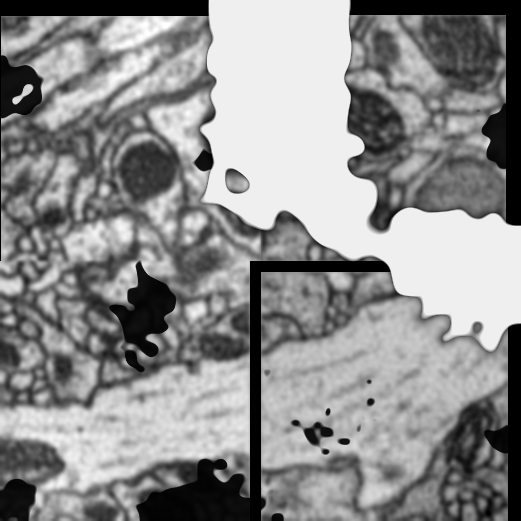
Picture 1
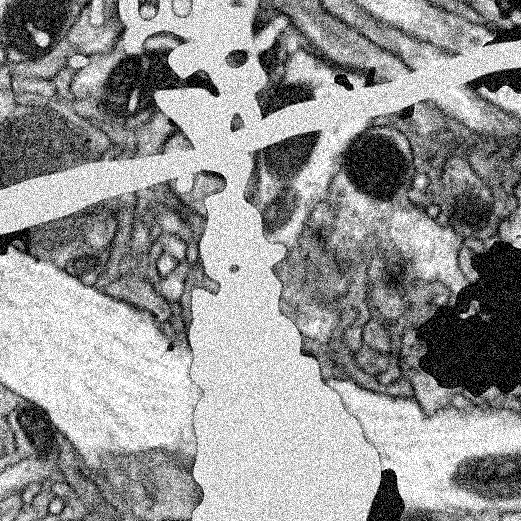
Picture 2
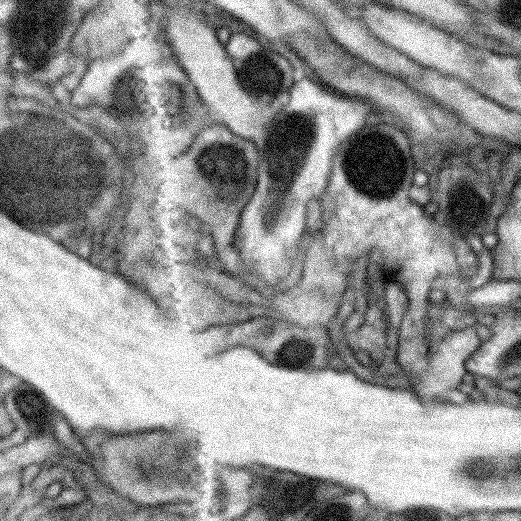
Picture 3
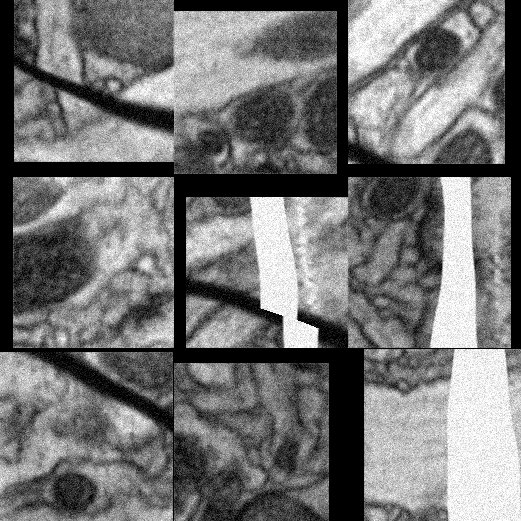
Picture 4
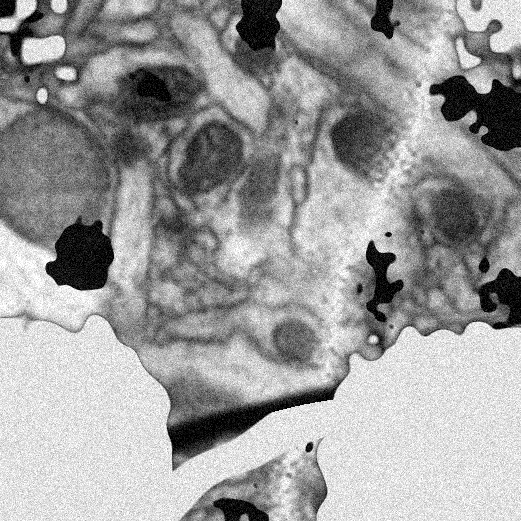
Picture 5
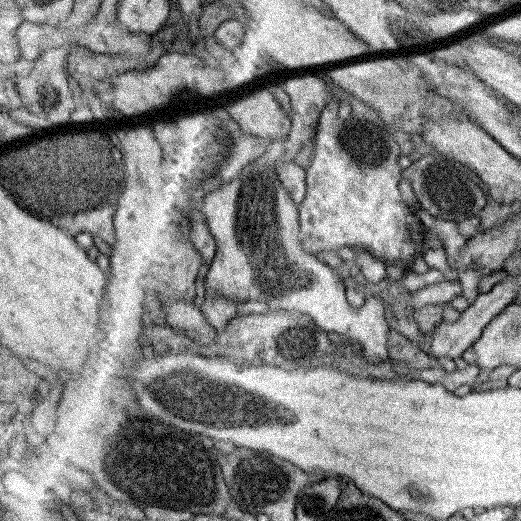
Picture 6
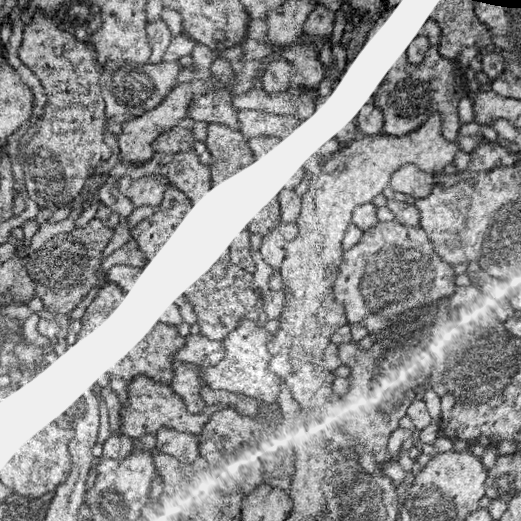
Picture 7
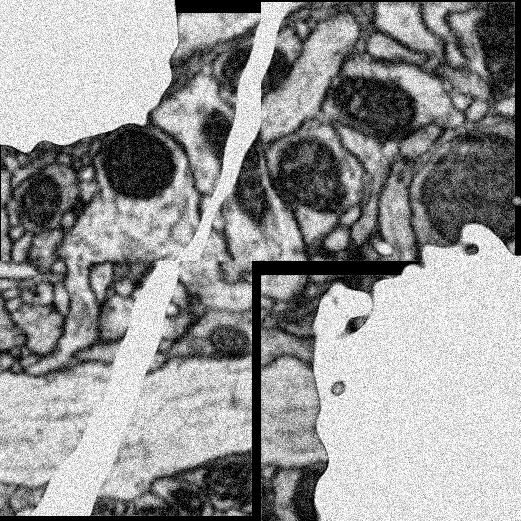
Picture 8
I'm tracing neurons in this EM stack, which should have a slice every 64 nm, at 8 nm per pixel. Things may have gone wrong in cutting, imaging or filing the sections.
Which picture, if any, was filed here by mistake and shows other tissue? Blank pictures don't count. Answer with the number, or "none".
7

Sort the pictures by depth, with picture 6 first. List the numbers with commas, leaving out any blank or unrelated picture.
6, 4, 5, 8, 3, 2, 1

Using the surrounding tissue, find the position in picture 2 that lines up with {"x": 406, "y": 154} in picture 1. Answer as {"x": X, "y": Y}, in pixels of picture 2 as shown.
{"x": 94, "y": 121}

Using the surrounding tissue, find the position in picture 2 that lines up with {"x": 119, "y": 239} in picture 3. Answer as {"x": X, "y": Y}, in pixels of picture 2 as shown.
{"x": 123, "y": 265}

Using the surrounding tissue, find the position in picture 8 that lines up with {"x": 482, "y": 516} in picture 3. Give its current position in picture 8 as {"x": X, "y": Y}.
{"x": 3, "y": 488}

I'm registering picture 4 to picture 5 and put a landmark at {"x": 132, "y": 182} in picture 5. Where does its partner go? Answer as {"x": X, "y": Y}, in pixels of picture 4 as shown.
{"x": 59, "y": 4}

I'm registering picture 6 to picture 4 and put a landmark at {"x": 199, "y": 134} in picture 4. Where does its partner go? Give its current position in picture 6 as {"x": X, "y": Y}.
{"x": 328, "y": 497}

